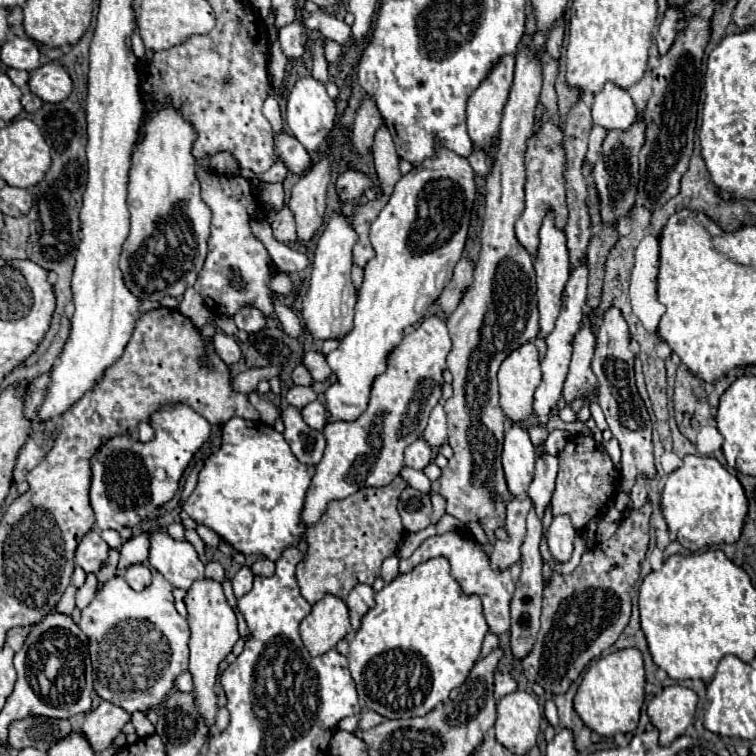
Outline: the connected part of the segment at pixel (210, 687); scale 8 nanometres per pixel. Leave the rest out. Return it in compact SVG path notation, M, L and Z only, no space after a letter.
M196 580L184 598L188 608L188 626L190 626L190 672L194 676L194 694L198 698L198 710L202 712L208 726L214 724L216 716L216 696L214 696L214 682L218 676L218 666L232 652L232 646L238 642L238 626L232 608L226 602L222 584L216 580Z

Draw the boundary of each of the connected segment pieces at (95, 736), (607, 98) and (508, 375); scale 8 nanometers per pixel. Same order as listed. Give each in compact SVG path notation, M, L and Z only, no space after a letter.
M102 700L98 704L98 708L94 708L86 714L82 732L90 740L90 746L94 748L94 752L102 752L122 732L124 724L130 722L130 718L132 718L132 714L126 712L122 706Z
M606 82L604 88L594 96L592 118L594 124L604 126L606 130L626 130L636 118L636 106L628 90L616 86L614 82Z
M534 342L522 344L500 364L500 408L512 422L522 422L532 414L534 390L540 384L540 376L542 372Z

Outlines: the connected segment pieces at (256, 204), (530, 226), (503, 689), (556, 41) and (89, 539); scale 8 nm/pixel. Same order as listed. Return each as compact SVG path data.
M198 168L196 174L202 184L202 200L212 210L208 256L194 284L196 292L216 314L234 316L244 306L254 306L264 316L270 316L276 298L276 292L272 292L270 288L274 264L264 244L252 234L250 228L252 220L262 218L260 190L242 176L228 176L206 168Z
M546 120L538 132L534 132L526 142L524 152L524 166L526 166L526 208L516 222L516 238L518 242L528 250L530 256L538 254L538 232L542 226L544 216L552 210L554 212L554 224L556 228L564 230L568 222L568 204L566 204L566 148L564 148L564 130L554 124L552 120Z
M496 672L496 676L494 676L494 698L498 700L498 698L502 698L514 690L518 690L518 682L510 674Z
M558 20L558 24L554 26L554 30L550 32L548 42L546 42L546 52L548 52L548 56L554 58L554 60L558 60L558 56L560 56L562 38L564 38L564 20Z
M92 528L76 548L76 564L86 572L98 572L102 562L108 558L108 544L100 538L98 530Z

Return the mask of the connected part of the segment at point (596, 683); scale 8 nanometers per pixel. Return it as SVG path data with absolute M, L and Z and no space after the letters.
M624 648L598 658L590 664L574 698L574 710L582 722L600 736L614 736L616 732L632 732L638 726L640 708L644 702L644 658L638 648Z

